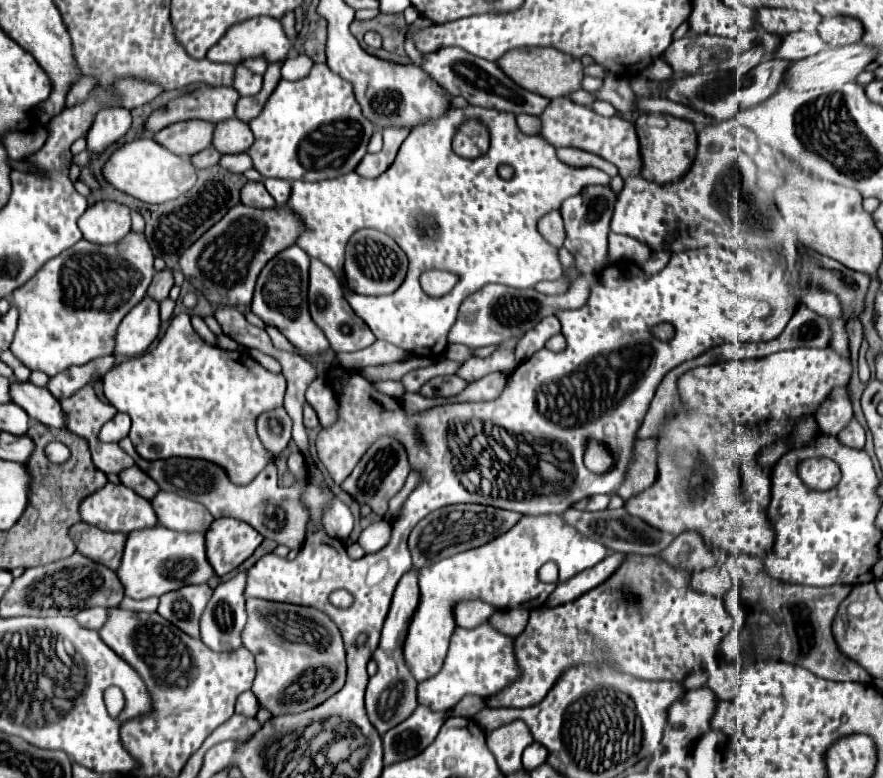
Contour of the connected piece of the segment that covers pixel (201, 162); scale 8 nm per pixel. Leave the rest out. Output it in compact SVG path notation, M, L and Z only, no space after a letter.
M209 146L209 148L201 150L199 154L191 156L191 164L193 164L195 168L209 168L209 166L219 164L219 158L221 158L221 154L219 154L213 146Z

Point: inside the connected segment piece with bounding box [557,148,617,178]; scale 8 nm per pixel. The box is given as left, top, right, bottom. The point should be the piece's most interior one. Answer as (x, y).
(574, 157)

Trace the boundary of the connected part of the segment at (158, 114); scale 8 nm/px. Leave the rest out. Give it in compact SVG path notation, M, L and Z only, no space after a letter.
M201 86L193 92L187 92L175 100L169 100L167 106L153 110L151 116L143 122L145 134L151 136L161 128L181 122L181 120L205 120L217 124L235 116L235 102L239 92L231 86Z

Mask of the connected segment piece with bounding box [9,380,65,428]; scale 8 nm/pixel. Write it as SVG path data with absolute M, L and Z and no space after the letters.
M15 380L9 386L9 396L17 406L21 406L29 414L29 418L35 418L51 428L65 428L65 418L59 400L55 400L55 396L51 396L47 388Z

